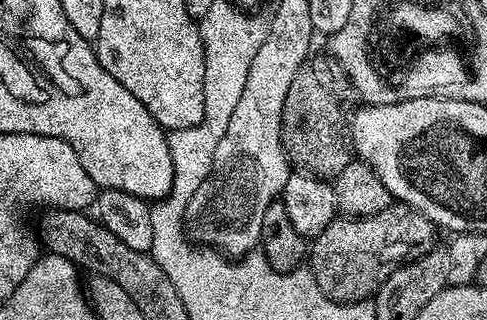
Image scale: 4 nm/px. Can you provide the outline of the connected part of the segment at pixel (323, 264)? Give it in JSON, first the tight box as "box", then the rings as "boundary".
{"box":[307,205,438,301],"boundary":[[[388,205],[379,215],[347,217],[338,215],[317,237],[307,253],[308,268],[313,270],[319,291],[332,301],[368,301],[400,265],[419,259],[438,244],[432,221],[409,205]]]}

